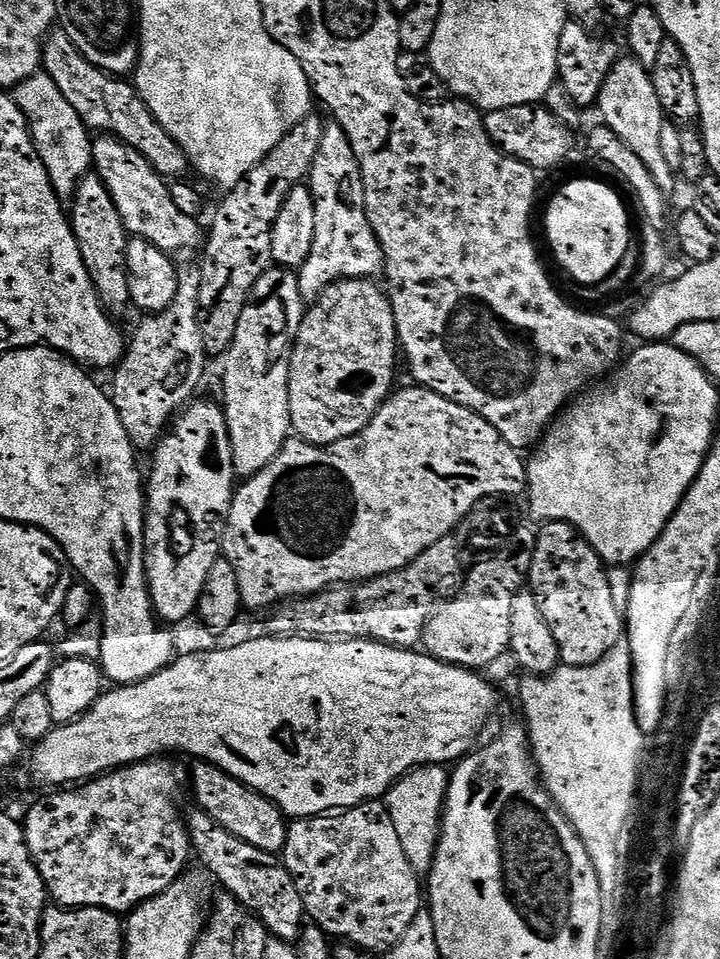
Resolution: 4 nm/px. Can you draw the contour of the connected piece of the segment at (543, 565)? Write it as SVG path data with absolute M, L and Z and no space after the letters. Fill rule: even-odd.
M552 522L536 541L536 553L530 573L530 589L540 603L539 619L548 623L548 632L556 643L559 659L571 668L585 668L598 663L615 644L621 643L620 636L626 632L626 620L622 608L616 605L616 596L612 593L612 584L604 573L605 561L592 549L592 545L580 535L577 528L563 522Z

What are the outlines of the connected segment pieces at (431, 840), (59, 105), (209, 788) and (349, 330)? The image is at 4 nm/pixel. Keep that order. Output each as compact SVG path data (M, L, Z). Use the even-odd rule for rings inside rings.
M439 764L421 766L408 775L401 776L386 797L394 830L398 830L398 842L402 842L402 850L406 850L406 858L410 858L410 866L414 866L417 874L431 872L436 860L436 845L440 843L440 826L449 779L447 767Z
M41 70L16 85L10 92L12 100L22 110L32 131L32 141L36 144L38 154L46 166L46 174L52 183L52 189L61 198L71 198L76 194L76 188L81 180L89 175L94 164L93 137L84 119L66 102L62 90L56 85L56 79Z
M212 762L193 766L190 788L191 784L192 792L196 795L195 803L230 834L242 838L242 842L250 846L258 846L258 850L263 852L280 854L285 851L288 842L288 824L276 801L267 800L261 792L247 788L241 780L235 780L229 772L223 772Z
M345 278L331 284L305 311L304 320L300 323L300 331L296 334L296 342L292 345L292 361L290 362L290 374L288 375L288 405L290 406L290 418L292 419L291 431L299 439L307 444L317 446L331 446L340 440L352 440L359 437L369 424L377 419L376 411L383 406L394 391L392 383L396 380L396 352L398 356L398 341L396 339L396 323L392 313L392 301L383 291L375 288L373 281L368 278Z

